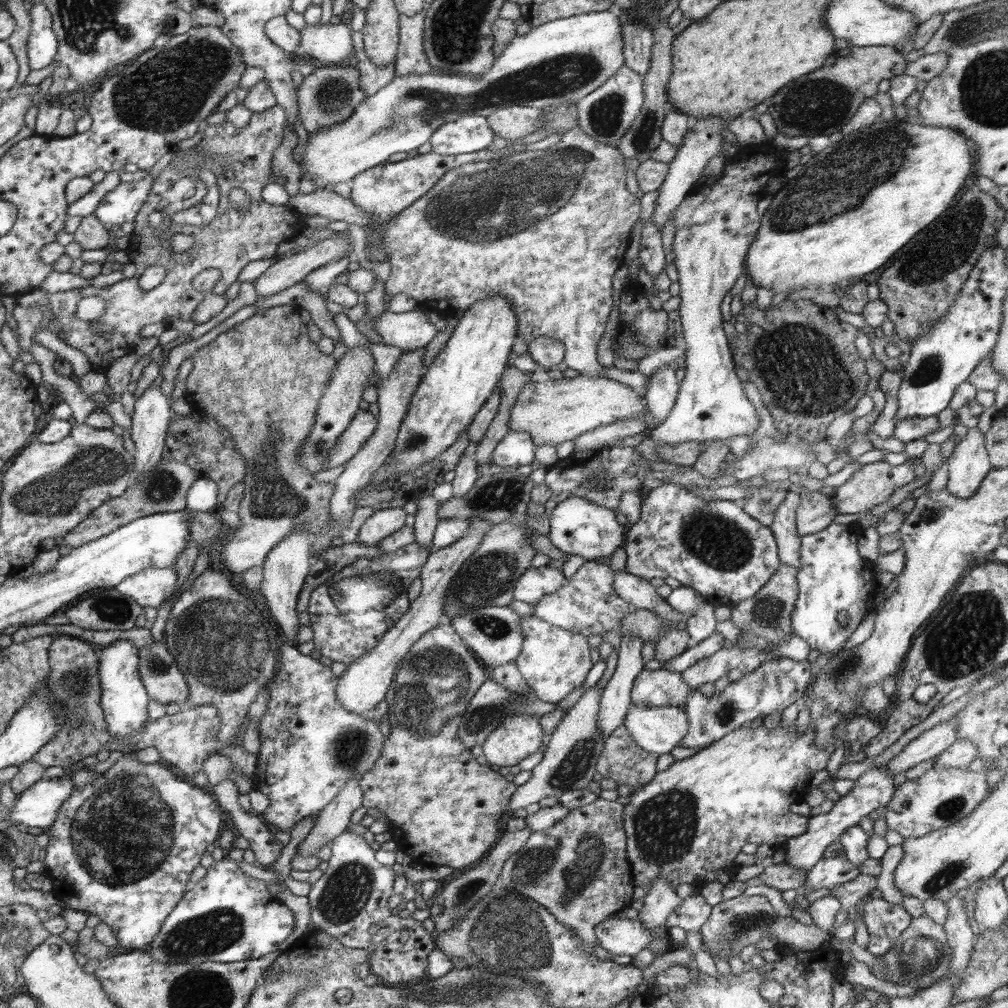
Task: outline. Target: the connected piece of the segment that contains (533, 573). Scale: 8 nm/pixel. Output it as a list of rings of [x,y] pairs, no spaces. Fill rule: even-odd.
[[[548,566],[529,567],[521,578],[514,584],[513,600],[520,600],[536,605],[549,593],[554,593],[566,584],[567,579],[562,569],[548,568]]]

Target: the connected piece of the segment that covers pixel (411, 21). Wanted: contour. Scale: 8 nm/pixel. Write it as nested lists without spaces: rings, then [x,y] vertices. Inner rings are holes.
[[[427,7],[414,16],[399,16],[399,52],[395,60],[396,75],[422,75],[434,71],[423,47],[423,26]]]

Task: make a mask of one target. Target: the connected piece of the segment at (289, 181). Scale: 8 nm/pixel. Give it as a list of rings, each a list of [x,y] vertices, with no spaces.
[[[288,127],[288,136],[284,136],[284,140],[274,150],[270,169],[272,171],[272,179],[276,180],[284,177],[285,183],[283,187],[290,197],[294,197],[294,195],[299,193],[300,181],[303,177],[301,167],[294,160],[292,154],[292,151],[298,145],[298,137],[293,132]]]

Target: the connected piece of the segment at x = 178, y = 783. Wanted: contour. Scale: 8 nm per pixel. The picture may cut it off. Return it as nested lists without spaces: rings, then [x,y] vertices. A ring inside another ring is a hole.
[[[131,750],[131,752],[123,752],[124,756],[119,759],[119,761],[116,761],[110,769],[100,775],[96,774],[96,777],[94,781],[92,781],[92,784],[88,784],[84,787],[77,787],[77,789],[72,793],[72,796],[70,799],[67,800],[66,803],[63,804],[62,810],[59,811],[59,816],[56,819],[56,822],[54,826],[48,828],[50,842],[46,848],[46,855],[44,856],[44,863],[47,867],[47,872],[50,878],[53,880],[53,887],[50,891],[52,891],[53,895],[56,895],[56,898],[58,899],[58,907],[68,906],[68,908],[86,913],[87,915],[97,915],[101,918],[101,922],[108,923],[115,932],[115,935],[117,936],[119,945],[122,946],[122,948],[130,948],[130,950],[136,950],[138,948],[140,949],[148,949],[150,944],[154,942],[155,938],[158,936],[159,932],[162,930],[162,926],[164,922],[167,920],[167,916],[171,914],[171,912],[178,906],[178,904],[183,900],[183,896],[185,895],[184,892],[186,892],[186,884],[190,884],[188,878],[190,878],[190,874],[192,874],[192,871],[200,864],[200,856],[206,852],[206,848],[208,848],[208,844],[215,843],[216,838],[218,838],[218,834],[220,834],[220,830],[222,830],[222,812],[220,812],[220,807],[218,804],[216,804],[216,800],[210,796],[210,794],[206,794],[206,790],[200,790],[200,788],[194,788],[192,786],[192,782],[182,782],[182,780],[178,780],[168,768],[164,768],[162,766],[162,762],[156,762],[151,764],[144,764],[140,763],[139,761],[136,761],[136,759],[132,759],[132,754],[134,754],[136,750]]]

